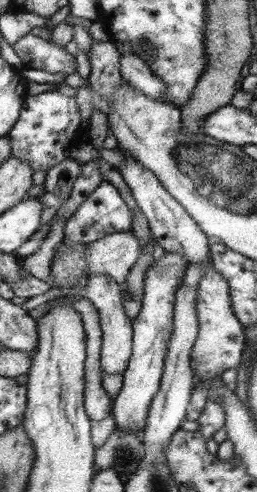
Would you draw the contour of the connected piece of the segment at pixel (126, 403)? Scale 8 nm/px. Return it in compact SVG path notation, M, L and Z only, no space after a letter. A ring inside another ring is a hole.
M165 252L145 273L140 313L132 321L132 355L123 373L122 388L117 392L113 402L113 419L116 427L129 427L141 431L147 425L149 405L161 385L167 342L173 332L175 292L182 283L181 272L185 273L187 267L188 262L184 256Z

